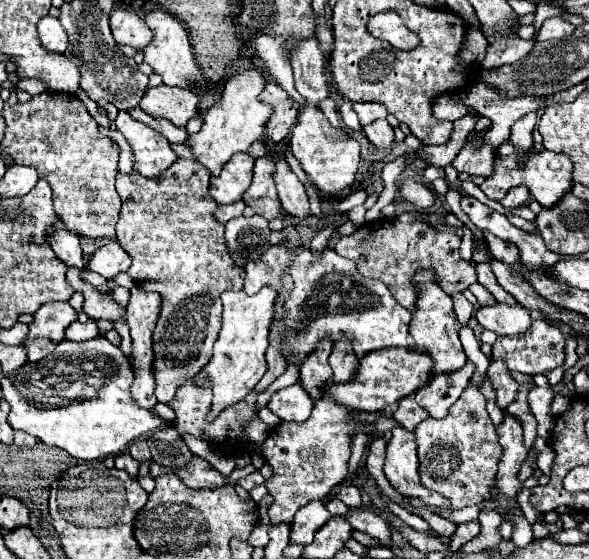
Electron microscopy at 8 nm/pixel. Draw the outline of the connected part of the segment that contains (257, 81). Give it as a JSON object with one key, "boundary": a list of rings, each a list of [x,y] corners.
{"boundary":[[[235,69],[235,73],[225,81],[221,99],[203,113],[203,127],[199,133],[191,135],[185,143],[193,149],[195,161],[205,165],[211,175],[219,175],[221,167],[239,151],[247,151],[253,141],[265,137],[265,125],[273,113],[271,105],[259,101],[259,93],[265,87],[265,75],[261,69]]]}

